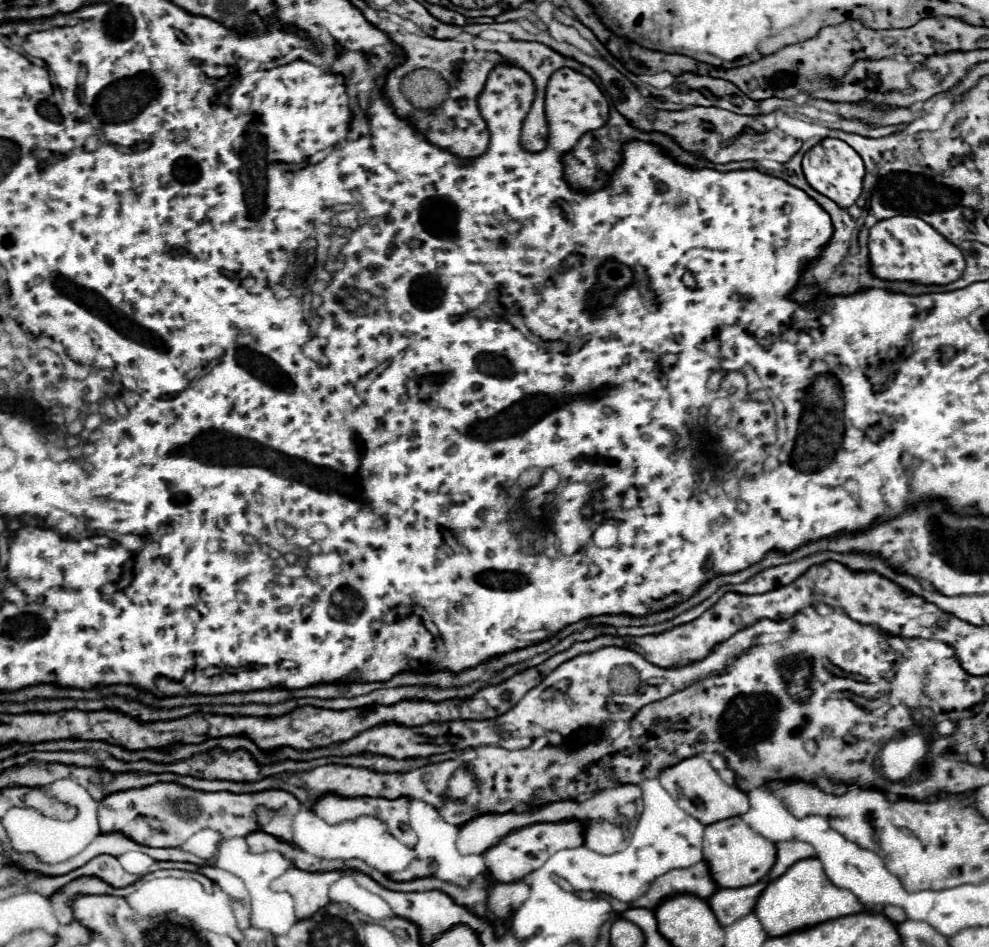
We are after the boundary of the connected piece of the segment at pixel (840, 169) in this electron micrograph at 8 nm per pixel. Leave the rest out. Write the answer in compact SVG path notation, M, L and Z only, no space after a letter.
M824 138L822 142L818 142L814 148L810 148L804 154L804 158L802 158L802 170L804 170L804 176L806 176L808 184L816 192L828 196L830 200L834 200L841 208L850 207L862 193L862 178L866 174L862 158L846 142L842 142L842 140Z

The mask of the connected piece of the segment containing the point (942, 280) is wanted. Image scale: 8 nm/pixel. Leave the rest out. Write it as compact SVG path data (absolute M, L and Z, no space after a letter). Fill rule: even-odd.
M894 216L872 226L868 238L868 258L872 266L870 272L880 280L890 282L944 286L960 278L964 272L962 252L916 216Z

